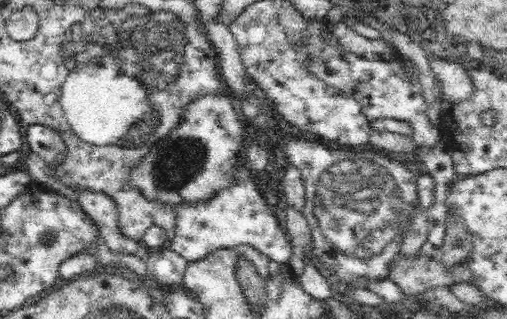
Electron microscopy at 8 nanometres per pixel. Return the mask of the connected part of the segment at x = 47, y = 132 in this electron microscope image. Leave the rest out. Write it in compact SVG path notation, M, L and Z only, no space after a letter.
M31 124L26 134L31 150L45 159L47 164L62 163L67 148L55 128L48 124Z

